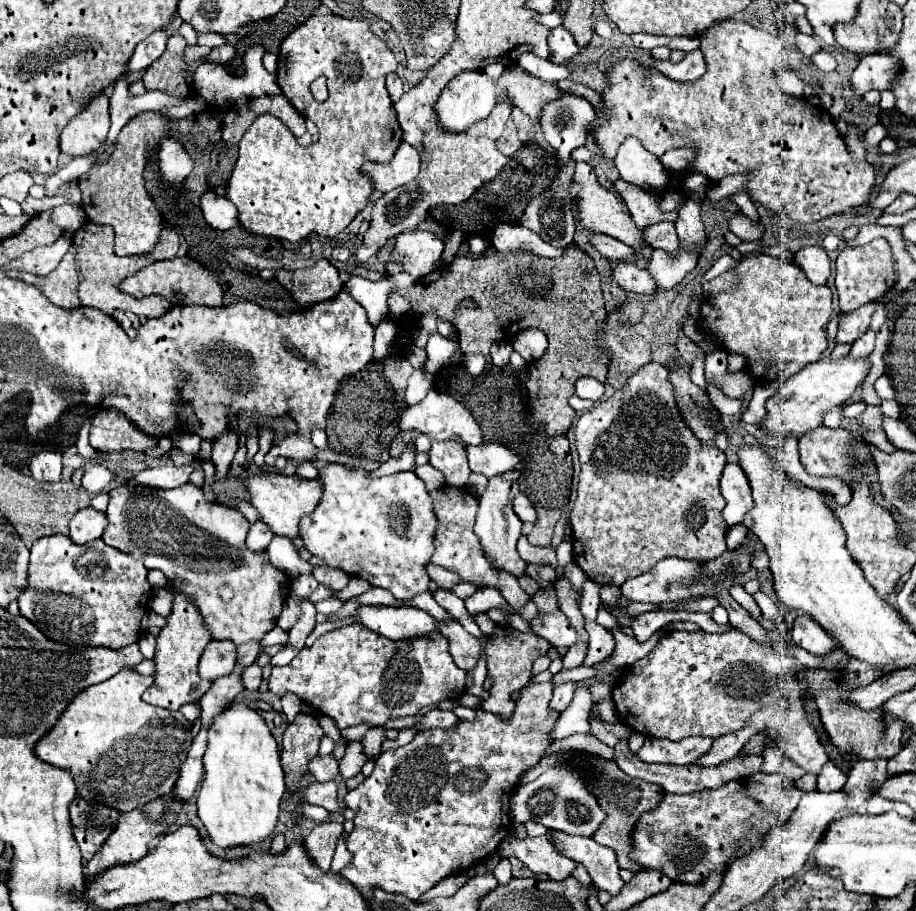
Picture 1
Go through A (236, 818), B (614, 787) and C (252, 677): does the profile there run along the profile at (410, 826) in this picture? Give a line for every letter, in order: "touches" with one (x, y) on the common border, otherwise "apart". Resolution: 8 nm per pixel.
A: apart
B: touches (529, 769)
C: apart

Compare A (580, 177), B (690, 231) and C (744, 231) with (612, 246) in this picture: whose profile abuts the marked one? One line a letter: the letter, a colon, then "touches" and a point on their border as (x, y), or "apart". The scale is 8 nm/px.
A: touches (618, 240)
B: apart
C: apart

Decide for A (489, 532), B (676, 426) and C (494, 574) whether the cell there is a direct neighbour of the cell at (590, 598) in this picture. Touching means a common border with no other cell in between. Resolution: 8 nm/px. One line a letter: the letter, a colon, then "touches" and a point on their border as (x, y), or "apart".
A: apart
B: touches (595, 581)
C: apart

